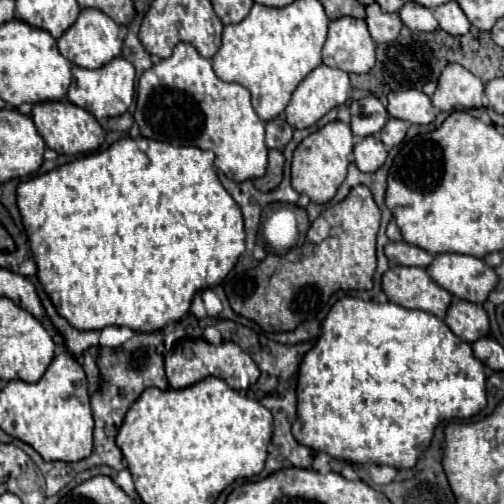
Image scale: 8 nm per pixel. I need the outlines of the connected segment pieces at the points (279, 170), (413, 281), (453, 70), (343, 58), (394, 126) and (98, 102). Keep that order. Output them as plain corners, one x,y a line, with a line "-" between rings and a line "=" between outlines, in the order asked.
271,149
271,151
269,151
269,165
267,165
267,171
265,171
263,177
253,179
253,185
255,185
259,191
273,191
273,189
281,183
281,177
283,177
283,163
285,163
283,153
277,151
277,149
=
391,267
383,273
381,285
391,303
407,309
421,309
439,319
445,317
445,311
453,301
453,295
433,283
423,267
=
449,63
439,79
437,89
431,97
437,111
457,111
473,109
483,105
483,81
467,71
463,65
=
339,17
329,23
323,63
347,73
367,73
375,65
375,43
363,19
=
389,117
389,121
385,123
385,127
381,129
381,141
387,145
387,147
395,147
397,143
403,141
407,133
407,123
403,119
395,119
395,117
=
115,57
107,65
103,65
99,69
93,69
93,71
91,69
83,69
79,65
73,65
71,73
73,73
73,83
69,87
67,99
71,103
75,103
77,107
83,107
89,113
93,113
95,119
123,115
129,109
129,105
133,103
133,95
135,95
135,69
123,57

